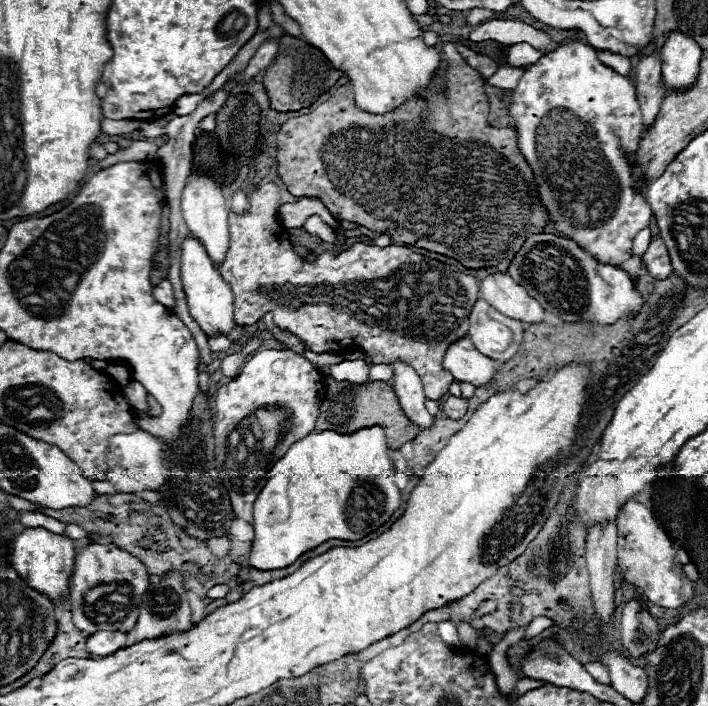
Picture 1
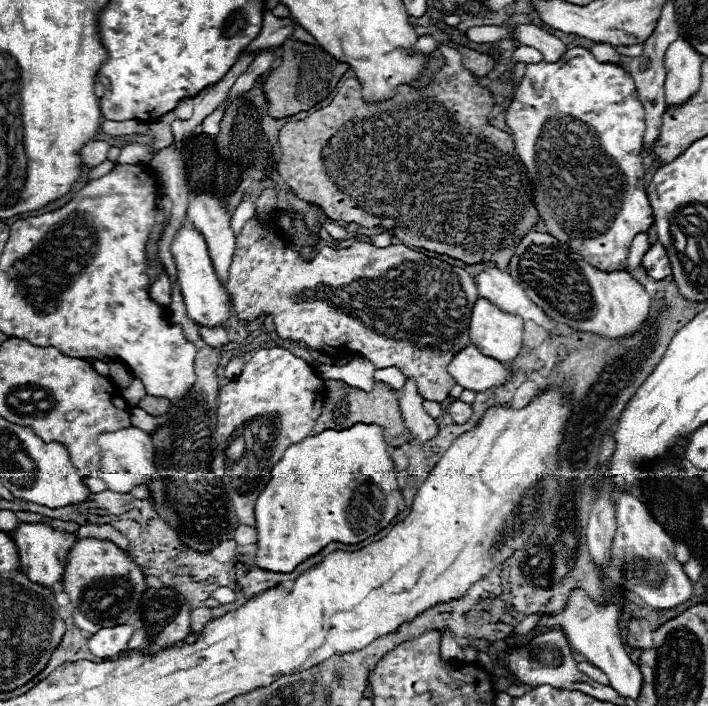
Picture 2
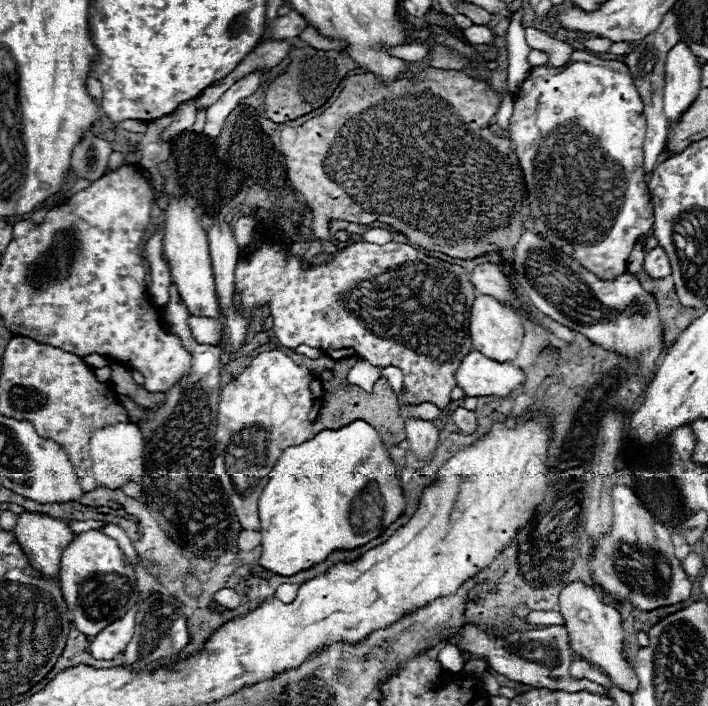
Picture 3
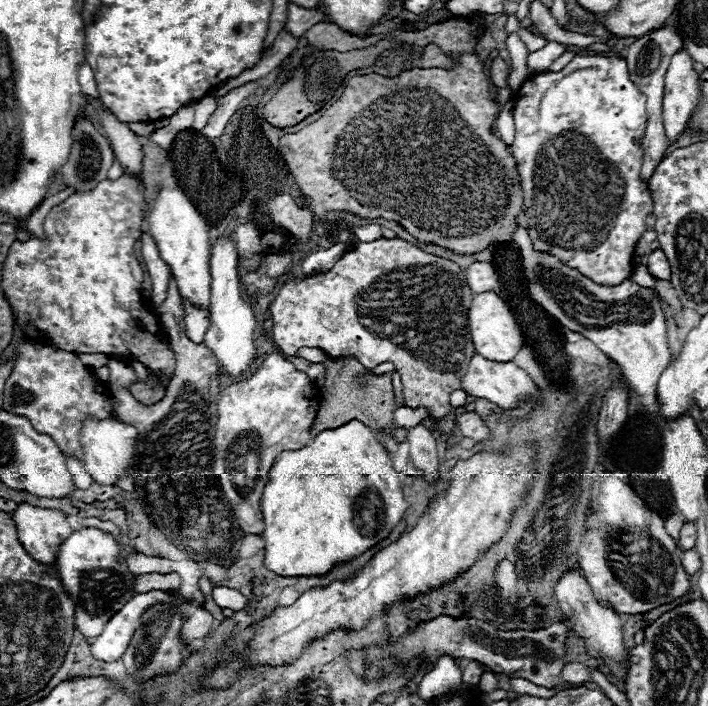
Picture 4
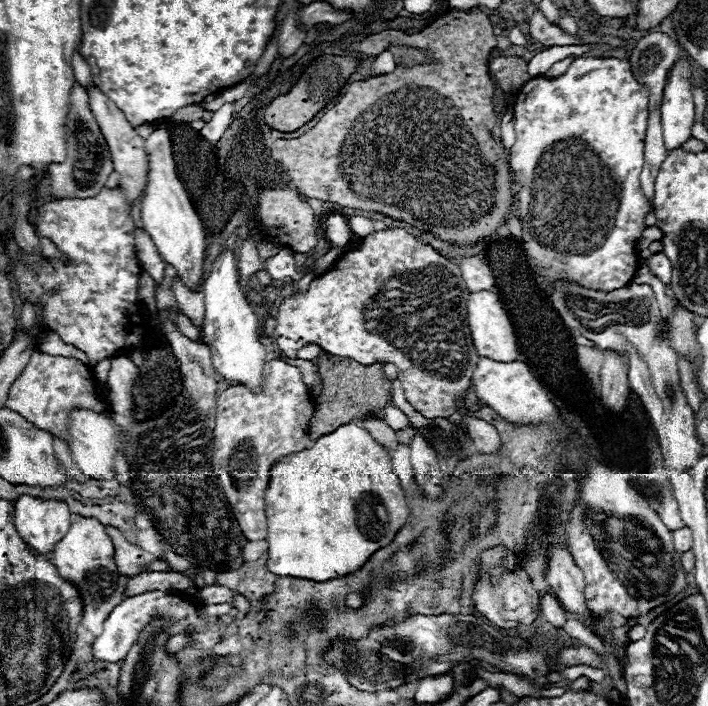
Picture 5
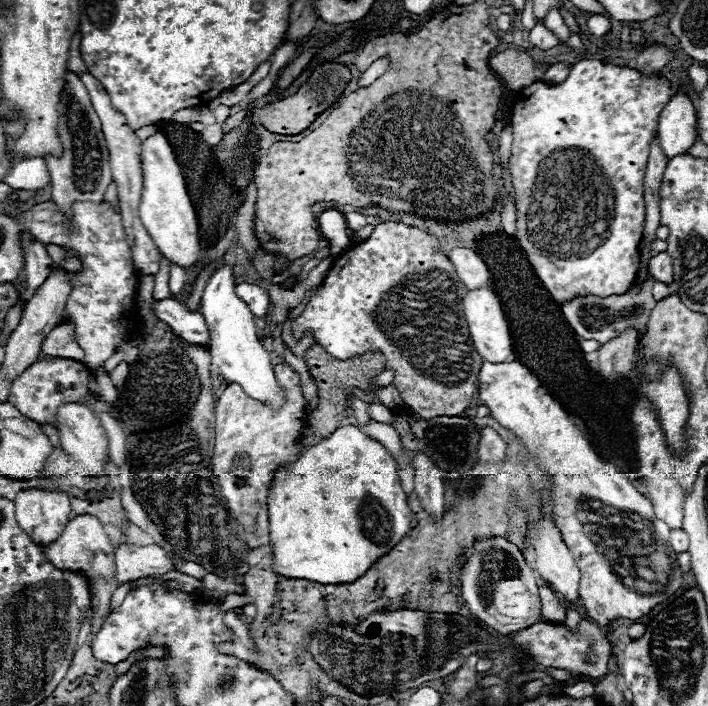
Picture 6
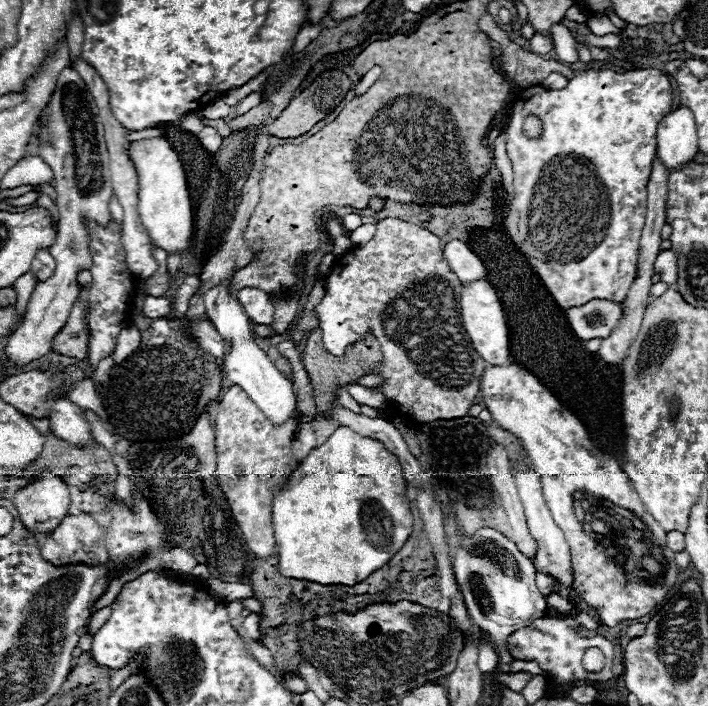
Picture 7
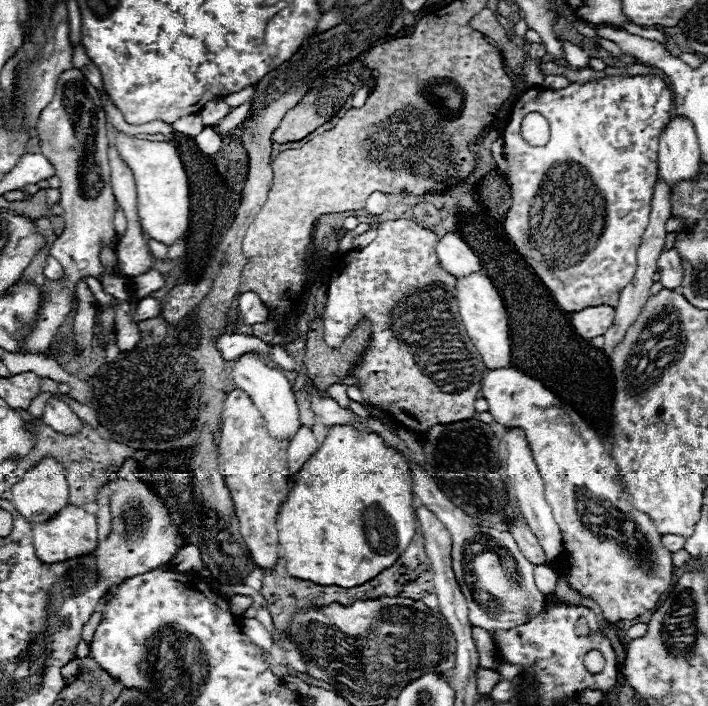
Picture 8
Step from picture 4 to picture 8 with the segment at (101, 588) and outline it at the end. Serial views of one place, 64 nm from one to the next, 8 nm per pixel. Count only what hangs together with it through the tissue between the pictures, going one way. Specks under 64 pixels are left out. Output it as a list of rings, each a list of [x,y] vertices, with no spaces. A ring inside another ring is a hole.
[[[64,506],[54,518],[44,520],[40,524],[32,526],[32,544],[34,552],[42,562],[62,562],[74,556],[90,554],[94,552],[98,544],[98,530],[96,530],[96,518],[78,506]]]

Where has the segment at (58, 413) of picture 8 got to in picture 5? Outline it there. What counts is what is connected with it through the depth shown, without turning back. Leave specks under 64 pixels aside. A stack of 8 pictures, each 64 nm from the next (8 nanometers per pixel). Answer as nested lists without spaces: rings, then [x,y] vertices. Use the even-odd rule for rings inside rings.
[[[76,408],[68,414],[68,432],[70,432],[70,444],[68,450],[72,454],[72,460],[76,466],[96,480],[110,480],[114,476],[114,452],[118,448],[118,430],[120,426],[114,424],[114,420],[86,408]]]

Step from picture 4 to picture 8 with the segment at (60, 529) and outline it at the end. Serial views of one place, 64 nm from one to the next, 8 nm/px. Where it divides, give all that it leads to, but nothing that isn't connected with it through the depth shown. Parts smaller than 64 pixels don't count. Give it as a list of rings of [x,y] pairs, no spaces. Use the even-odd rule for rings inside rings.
[[[44,458],[28,470],[12,488],[12,502],[28,522],[54,516],[68,504],[68,482],[64,468],[54,458]]]

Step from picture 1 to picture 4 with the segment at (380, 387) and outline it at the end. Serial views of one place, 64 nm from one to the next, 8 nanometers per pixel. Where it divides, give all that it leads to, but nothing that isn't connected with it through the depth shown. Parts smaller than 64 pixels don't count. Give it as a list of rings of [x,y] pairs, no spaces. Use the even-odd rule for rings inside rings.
[[[326,358],[326,380],[322,386],[322,400],[320,408],[316,412],[314,424],[312,424],[312,436],[318,436],[322,430],[334,430],[350,420],[360,420],[376,430],[390,430],[398,442],[406,442],[408,430],[406,428],[394,428],[392,426],[392,412],[396,410],[394,402],[394,390],[392,390],[392,378],[390,374],[374,376],[370,374],[366,380],[366,386],[360,386],[356,374],[364,374],[364,366],[355,358]]]

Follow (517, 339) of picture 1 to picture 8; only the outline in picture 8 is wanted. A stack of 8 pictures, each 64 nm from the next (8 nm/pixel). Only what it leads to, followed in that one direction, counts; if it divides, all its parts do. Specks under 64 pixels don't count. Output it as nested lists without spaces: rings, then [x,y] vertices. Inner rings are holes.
[[[480,272],[456,278],[456,300],[458,300],[458,314],[460,314],[462,322],[464,322],[464,328],[466,328],[468,336],[470,336],[470,340],[474,342],[476,350],[480,352],[486,368],[488,370],[508,368],[510,360],[512,360],[508,314],[506,314],[502,298],[496,292],[490,278],[480,274]]]

